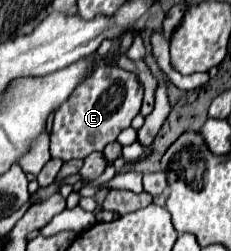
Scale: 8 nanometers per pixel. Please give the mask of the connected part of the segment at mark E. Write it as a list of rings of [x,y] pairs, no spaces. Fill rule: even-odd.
[[[100,65],[56,111],[50,131],[50,155],[62,161],[70,161],[86,159],[90,153],[102,151],[108,143],[116,141],[122,129],[130,127],[132,119],[140,113],[142,95],[144,87],[134,73],[120,67]]]

